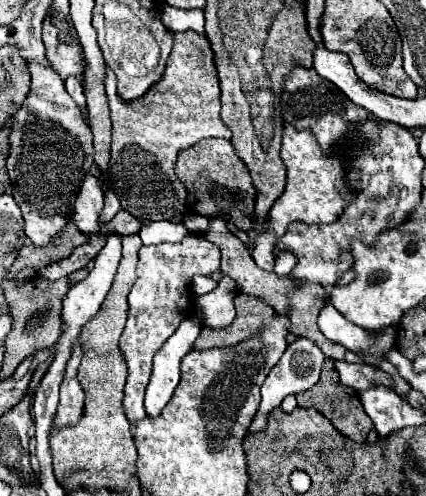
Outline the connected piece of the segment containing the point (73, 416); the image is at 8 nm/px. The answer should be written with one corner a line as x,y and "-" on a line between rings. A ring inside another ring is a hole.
75,342
71,360
67,362
65,378
61,382
61,402
59,402
57,414
53,418
53,428
75,424
75,422
79,422
79,418
83,414
83,400
85,398
83,398
83,388
77,380
77,368
81,364
81,358
83,358
81,342

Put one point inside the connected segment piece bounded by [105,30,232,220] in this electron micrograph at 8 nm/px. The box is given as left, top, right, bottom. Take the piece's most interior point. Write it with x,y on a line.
147,134

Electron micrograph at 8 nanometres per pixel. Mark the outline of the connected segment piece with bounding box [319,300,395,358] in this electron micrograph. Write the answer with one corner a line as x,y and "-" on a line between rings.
329,300
323,304
323,310
319,314
319,328
329,340
343,344
347,350
353,350
361,358
365,354
385,358
385,350
389,350
395,342
395,328
385,328
375,340
375,336
369,336
367,332
363,332
363,328
345,320

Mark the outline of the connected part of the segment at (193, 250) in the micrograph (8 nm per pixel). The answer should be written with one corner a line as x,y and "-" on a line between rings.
191,234
179,244
161,242
155,246
141,246
137,264
137,282
129,294
129,318
121,336
121,352
129,368
123,410
129,424
145,418
143,396
151,378
151,360
161,344
177,330
193,310
191,278
195,274
211,274
219,270
219,248
205,240
201,234

